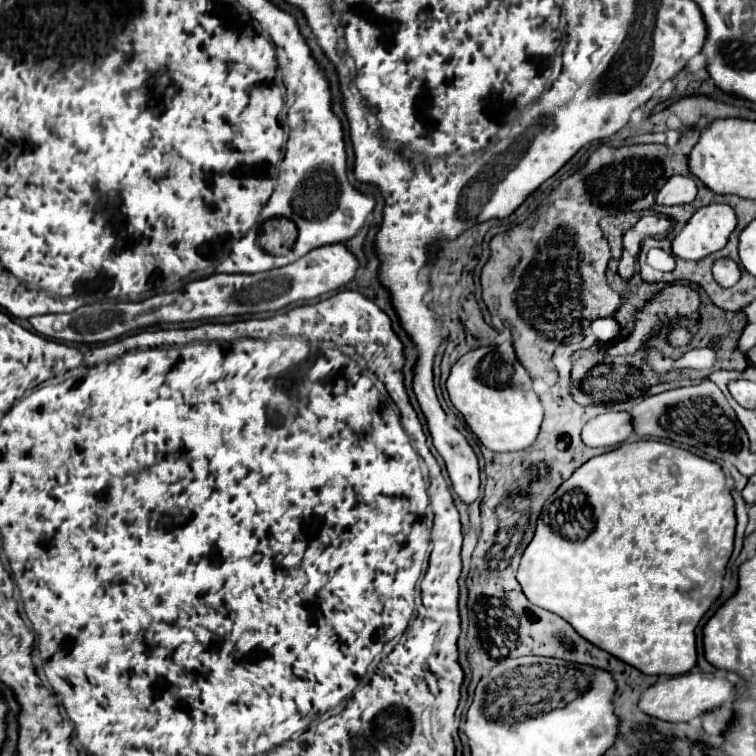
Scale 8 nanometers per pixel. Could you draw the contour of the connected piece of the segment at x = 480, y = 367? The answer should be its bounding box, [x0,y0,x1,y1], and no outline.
[446,345,544,451]

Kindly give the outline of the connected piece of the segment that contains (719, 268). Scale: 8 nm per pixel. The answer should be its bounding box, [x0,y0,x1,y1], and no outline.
[714,259,741,288]

